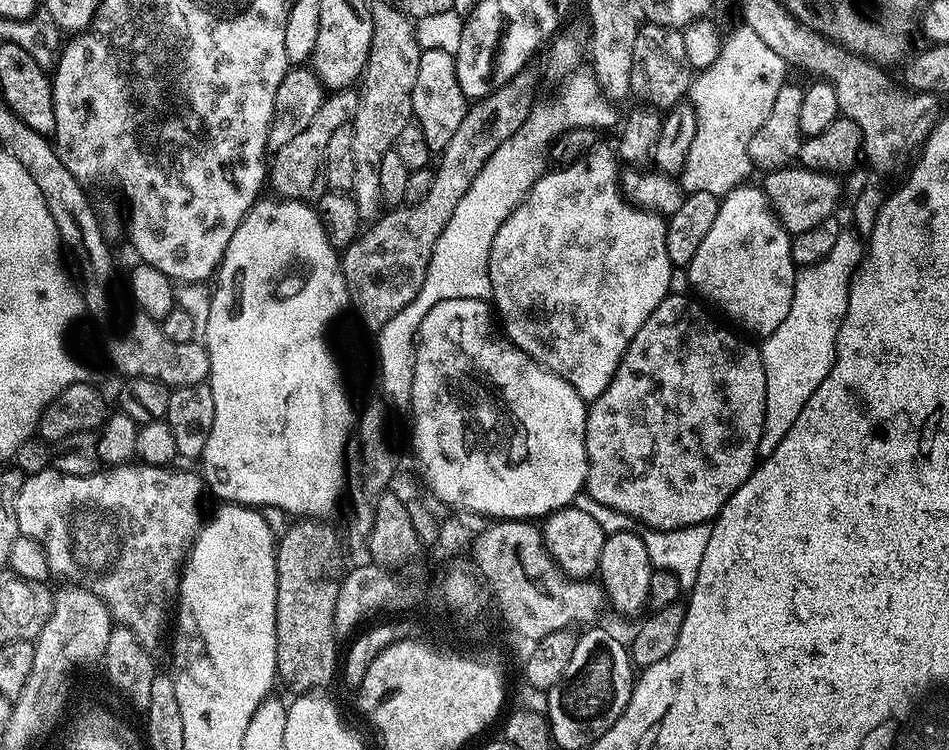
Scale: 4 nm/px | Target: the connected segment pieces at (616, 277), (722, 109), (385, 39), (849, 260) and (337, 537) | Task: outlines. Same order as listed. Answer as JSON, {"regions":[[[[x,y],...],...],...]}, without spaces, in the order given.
{"regions":[[[[604,144],[589,150],[585,156],[577,158],[573,164],[560,168],[557,172],[545,171],[534,182],[534,186],[526,194],[523,202],[516,207],[494,234],[494,240],[490,246],[490,258],[488,259],[488,273],[490,274],[490,286],[492,287],[491,303],[494,305],[495,315],[502,325],[502,331],[512,343],[517,344],[530,358],[534,358],[543,368],[549,368],[554,374],[558,374],[585,402],[596,400],[610,386],[634,334],[650,318],[652,311],[658,307],[670,294],[668,288],[672,284],[674,269],[670,262],[670,254],[666,254],[666,230],[668,225],[665,217],[656,216],[652,212],[644,212],[641,208],[635,208],[629,200],[624,198],[622,191],[622,164],[615,151]]],[[[737,25],[736,29],[723,37],[718,58],[693,79],[689,89],[688,96],[691,104],[695,106],[695,116],[698,118],[698,130],[695,131],[687,162],[680,173],[681,187],[687,193],[702,192],[723,197],[747,181],[745,179],[754,172],[749,156],[750,139],[754,138],[758,127],[762,126],[770,114],[775,95],[786,82],[786,71],[787,63],[749,27]]],[[[377,7],[372,14],[372,25],[372,45],[358,88],[358,110],[356,117],[350,121],[354,134],[354,182],[350,195],[356,203],[359,219],[364,222],[371,222],[381,215],[378,170],[382,167],[382,154],[393,151],[398,134],[402,134],[402,126],[413,119],[412,91],[414,81],[418,78],[422,51],[416,40],[413,21],[398,9]]],[[[841,230],[838,242],[834,242],[830,254],[826,254],[822,262],[797,271],[790,314],[786,314],[782,326],[778,326],[774,334],[763,337],[759,349],[766,370],[766,414],[760,439],[761,453],[773,452],[778,442],[782,442],[786,430],[794,426],[794,418],[802,414],[802,406],[810,402],[810,394],[814,394],[814,390],[822,386],[822,378],[830,374],[836,361],[836,339],[846,314],[850,282],[865,251],[855,231]]],[[[300,518],[285,530],[284,536],[279,537],[276,545],[276,674],[279,683],[285,684],[286,687],[292,691],[292,694],[303,694],[305,692],[315,692],[317,690],[324,690],[332,679],[337,679],[338,676],[338,652],[336,656],[336,643],[338,637],[336,634],[336,627],[334,626],[334,602],[338,602],[338,590],[340,583],[344,581],[346,575],[346,552],[342,547],[341,533],[335,532],[334,529],[320,518]]]]}

